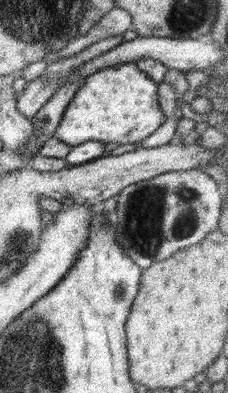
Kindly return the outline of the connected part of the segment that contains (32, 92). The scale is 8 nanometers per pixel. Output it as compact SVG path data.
M123 34L111 36L89 45L89 47L73 56L49 63L44 69L42 78L30 81L22 96L18 98L17 109L19 113L31 120L62 84L68 80L69 74L73 74L73 70L77 66L81 66L81 64L85 64L85 62L89 62L89 60L93 60L93 58L97 58L97 56L109 52L109 50L113 50L123 40L125 40Z

